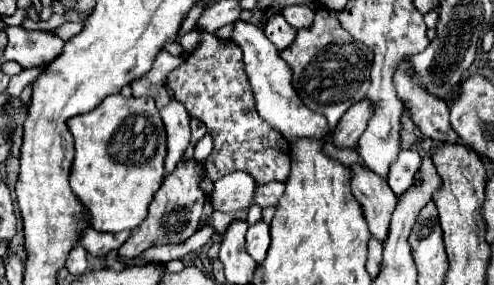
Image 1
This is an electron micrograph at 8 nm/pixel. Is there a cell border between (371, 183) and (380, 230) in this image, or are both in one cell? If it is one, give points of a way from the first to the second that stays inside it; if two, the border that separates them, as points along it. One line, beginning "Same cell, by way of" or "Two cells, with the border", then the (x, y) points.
Same cell, by way of (384, 206)

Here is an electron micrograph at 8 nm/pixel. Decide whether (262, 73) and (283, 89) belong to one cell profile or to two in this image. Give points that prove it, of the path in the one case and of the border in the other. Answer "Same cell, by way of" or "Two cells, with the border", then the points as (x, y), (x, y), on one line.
Same cell, by way of (279, 69)

